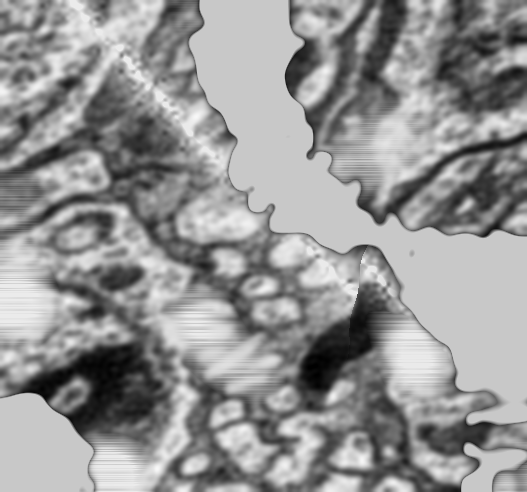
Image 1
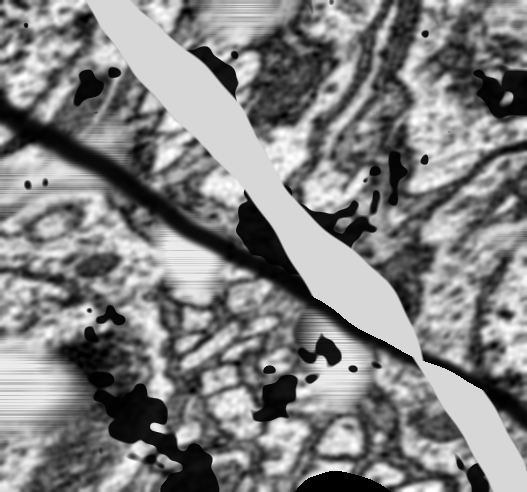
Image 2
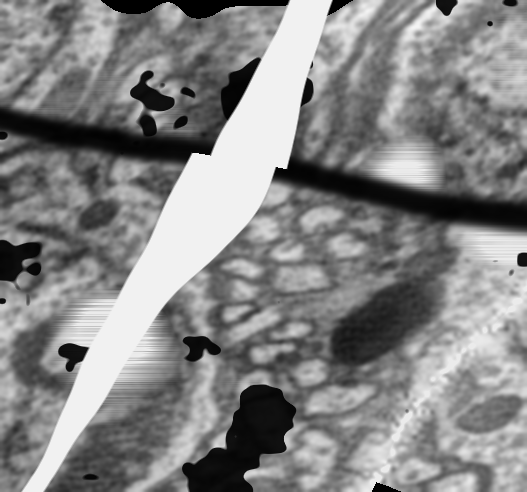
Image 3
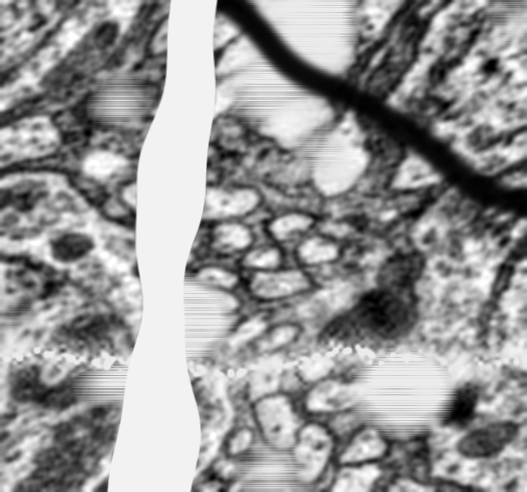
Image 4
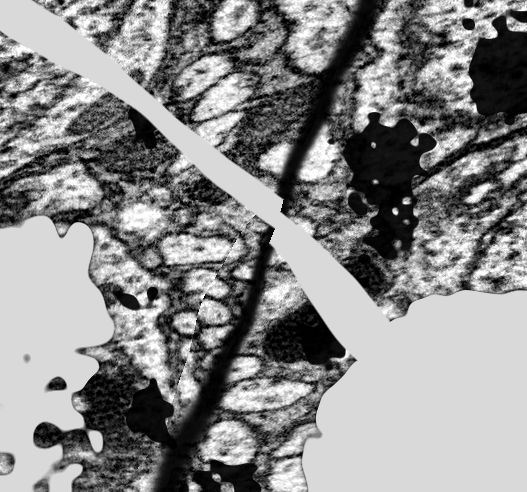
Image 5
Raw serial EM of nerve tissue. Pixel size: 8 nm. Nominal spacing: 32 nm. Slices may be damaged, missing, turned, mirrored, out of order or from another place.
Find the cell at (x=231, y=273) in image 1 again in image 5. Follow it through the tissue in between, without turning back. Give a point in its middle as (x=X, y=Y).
(x=200, y=285)

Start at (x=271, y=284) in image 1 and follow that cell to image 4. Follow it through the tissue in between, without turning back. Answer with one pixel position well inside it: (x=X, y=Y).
(x=265, y=258)

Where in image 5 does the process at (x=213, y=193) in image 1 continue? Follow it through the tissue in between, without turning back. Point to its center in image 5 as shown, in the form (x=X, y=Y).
(x=178, y=249)

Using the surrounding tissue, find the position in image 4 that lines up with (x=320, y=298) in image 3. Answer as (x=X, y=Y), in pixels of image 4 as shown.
(x=306, y=299)

